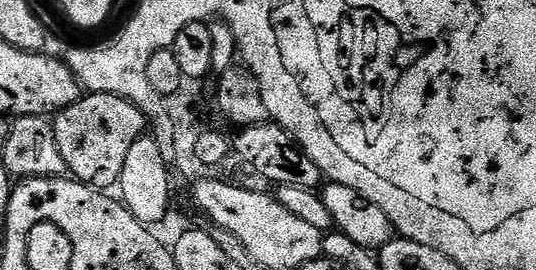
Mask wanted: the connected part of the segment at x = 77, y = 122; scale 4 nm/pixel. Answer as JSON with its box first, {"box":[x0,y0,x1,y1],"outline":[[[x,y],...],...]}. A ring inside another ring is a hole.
{"box":[52,92,147,190],"outline":[[[90,92],[52,117],[55,142],[72,179],[98,190],[109,190],[112,184],[114,187],[120,181],[123,161],[131,146],[147,132],[145,116],[137,108],[140,107],[134,101],[115,94]]]}

